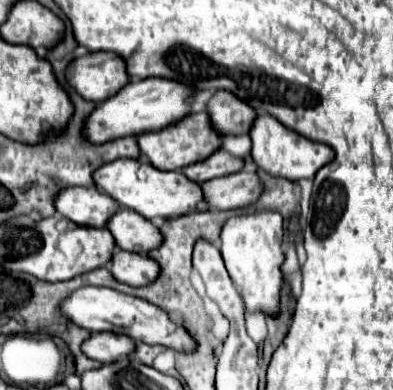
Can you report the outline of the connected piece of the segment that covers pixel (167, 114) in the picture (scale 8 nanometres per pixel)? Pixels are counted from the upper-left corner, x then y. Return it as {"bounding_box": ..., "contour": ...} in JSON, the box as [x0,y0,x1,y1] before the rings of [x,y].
{"bounding_box":[81,78,191,144],"contour":[[[163,78],[129,82],[115,96],[95,106],[95,110],[83,120],[81,136],[91,144],[103,144],[115,138],[135,136],[139,130],[159,130],[159,126],[167,126],[167,122],[175,122],[175,118],[183,118],[183,114],[189,112],[189,104],[185,102],[189,96],[191,90],[183,90],[179,82],[163,82]]]}

